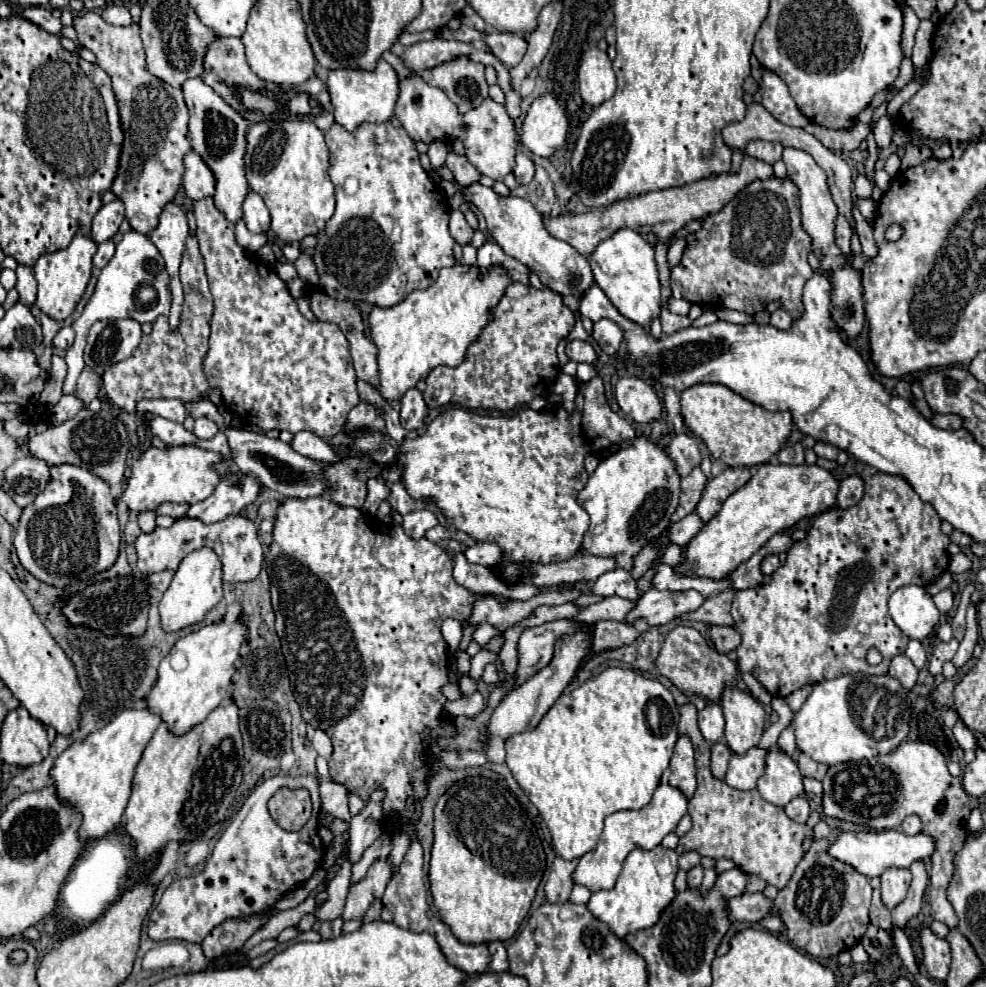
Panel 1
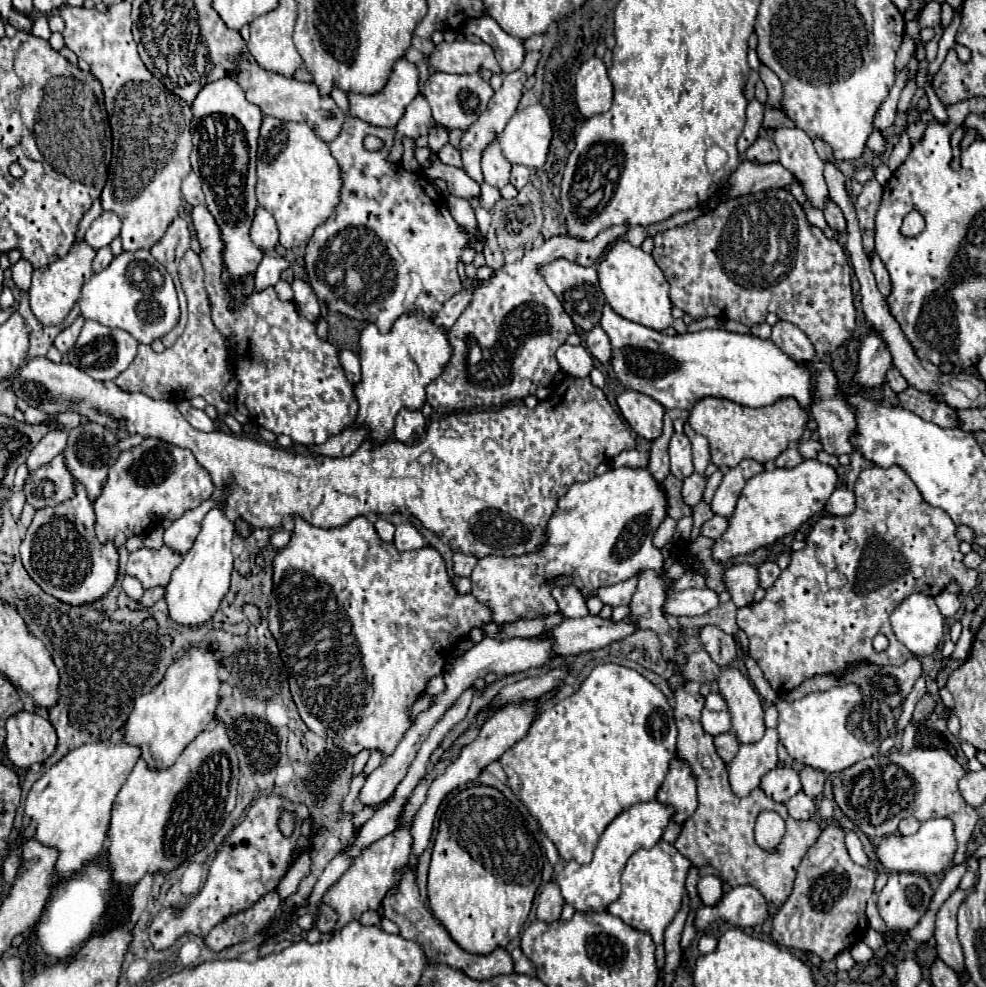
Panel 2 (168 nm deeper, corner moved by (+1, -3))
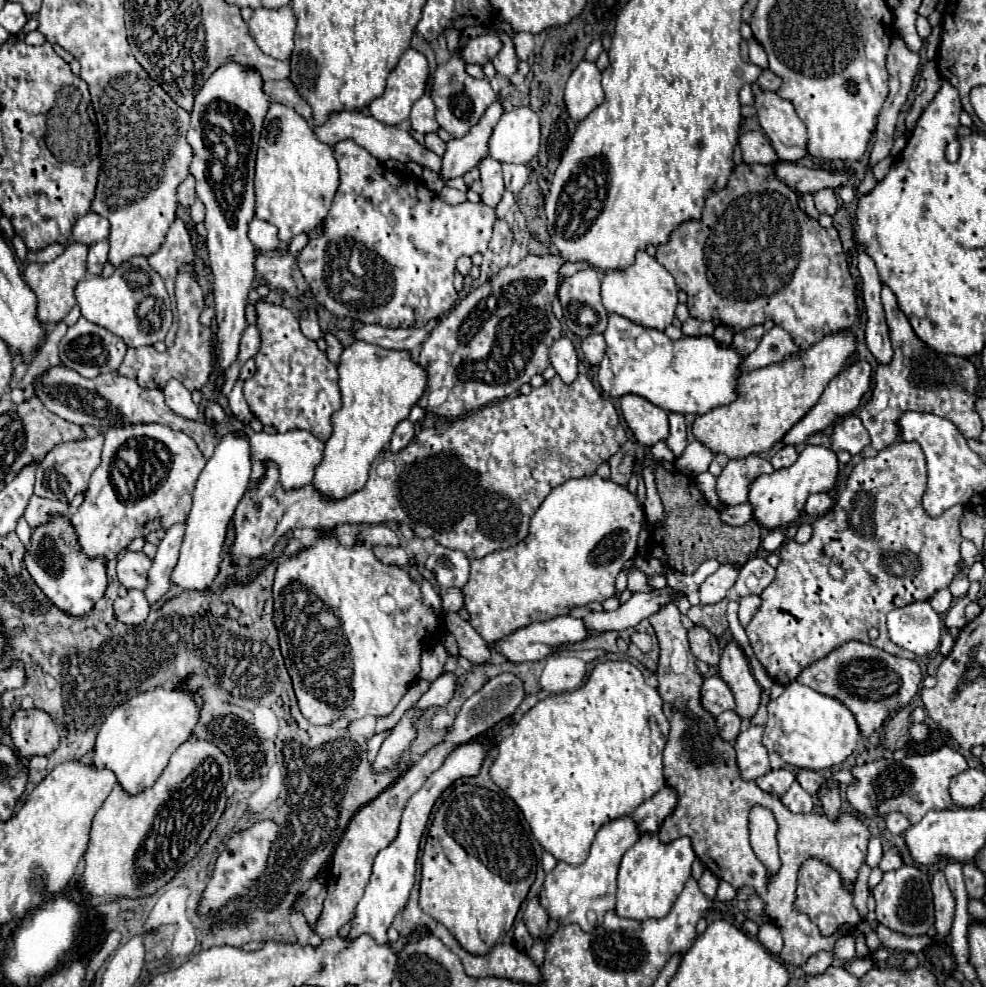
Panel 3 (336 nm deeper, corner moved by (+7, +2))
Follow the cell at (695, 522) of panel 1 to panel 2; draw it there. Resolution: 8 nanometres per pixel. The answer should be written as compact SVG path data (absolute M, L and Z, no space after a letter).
M715 515L711 521L707 521L701 529L701 535L705 537L711 537L711 539L719 539L729 527L729 519L727 517L721 517L721 515Z

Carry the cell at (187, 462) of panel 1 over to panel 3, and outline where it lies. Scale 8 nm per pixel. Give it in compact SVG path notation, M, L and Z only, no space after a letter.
M137 424L111 428L105 434L105 446L101 452L101 464L91 476L89 488L81 508L71 516L71 522L77 530L79 544L89 558L115 558L133 538L147 536L153 530L167 530L175 522L185 522L193 506L195 482L205 468L205 458L199 452L193 438L183 432L175 432L163 424Z

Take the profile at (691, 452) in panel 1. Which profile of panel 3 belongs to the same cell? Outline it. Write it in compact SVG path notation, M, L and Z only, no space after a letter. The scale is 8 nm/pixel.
M669 414L669 438L665 440L675 458L679 458L687 446L687 432L685 432L685 418L681 414Z

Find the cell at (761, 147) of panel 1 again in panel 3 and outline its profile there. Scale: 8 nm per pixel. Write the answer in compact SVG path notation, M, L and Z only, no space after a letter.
M745 132L739 136L743 160L747 164L775 164L779 158L763 132Z

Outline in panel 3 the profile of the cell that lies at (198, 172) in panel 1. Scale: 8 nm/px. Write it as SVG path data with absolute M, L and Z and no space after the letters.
M187 176L185 178L185 182L181 182L179 184L179 188L177 188L177 198L179 198L179 202L183 204L183 206L191 206L193 202L195 202L195 178L193 176Z

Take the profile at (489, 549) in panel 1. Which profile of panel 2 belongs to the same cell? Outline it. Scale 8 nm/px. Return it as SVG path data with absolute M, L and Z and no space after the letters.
M455 553L453 555L453 573L457 577L469 577L473 567L475 567L477 559L473 555L463 555L463 553Z

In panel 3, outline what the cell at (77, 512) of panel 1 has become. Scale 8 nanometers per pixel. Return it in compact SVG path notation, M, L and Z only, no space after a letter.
M55 514L49 522L33 528L31 542L25 552L25 566L43 594L57 608L71 616L87 614L107 588L105 560L85 558L85 554L81 554L81 546L77 546L77 532L73 530L73 524L61 514Z

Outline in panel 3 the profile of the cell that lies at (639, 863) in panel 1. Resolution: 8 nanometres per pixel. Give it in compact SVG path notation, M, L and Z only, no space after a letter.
M643 834L637 844L633 844L621 860L619 866L619 888L615 912L621 918L647 920L647 918L665 918L675 904L677 896L683 890L683 884L691 876L691 864L695 852L689 838L677 838L669 844L663 844L657 834Z

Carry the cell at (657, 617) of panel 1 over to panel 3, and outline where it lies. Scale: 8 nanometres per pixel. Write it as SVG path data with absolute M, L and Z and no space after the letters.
M721 566L715 574L711 574L701 586L699 586L699 600L701 604L717 604L727 596L727 590L735 584L739 574L737 566Z

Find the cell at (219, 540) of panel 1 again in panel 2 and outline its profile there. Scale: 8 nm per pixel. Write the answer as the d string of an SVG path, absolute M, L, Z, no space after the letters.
M143 547L129 555L125 573L139 579L143 589L167 587L173 569L179 565L179 559L181 555L175 555L169 547L161 547L159 551Z

